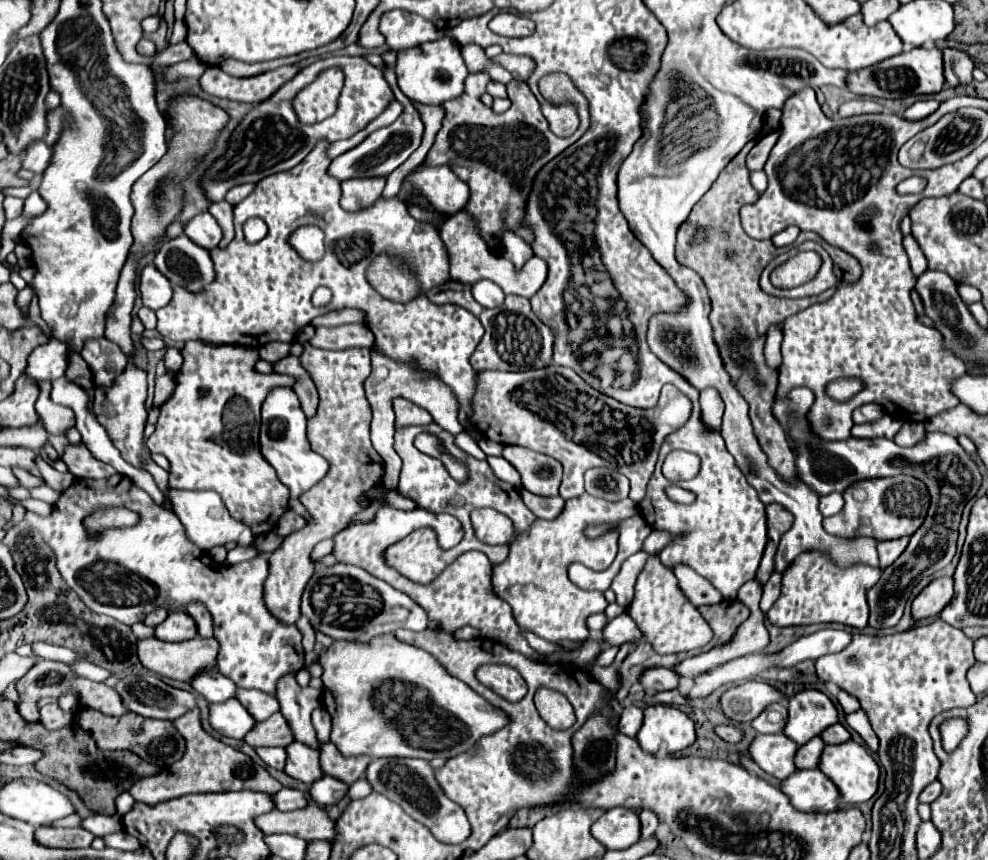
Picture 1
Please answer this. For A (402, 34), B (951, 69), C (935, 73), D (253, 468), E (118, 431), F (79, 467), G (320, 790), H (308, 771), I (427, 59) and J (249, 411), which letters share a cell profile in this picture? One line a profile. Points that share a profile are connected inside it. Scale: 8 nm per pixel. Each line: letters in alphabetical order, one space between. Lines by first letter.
A
B
C
D J
E
F
G
H
I

